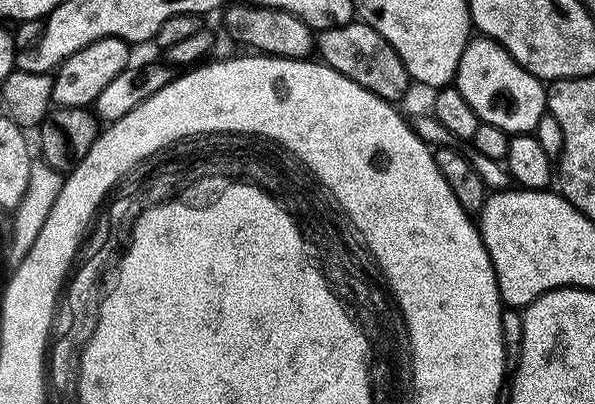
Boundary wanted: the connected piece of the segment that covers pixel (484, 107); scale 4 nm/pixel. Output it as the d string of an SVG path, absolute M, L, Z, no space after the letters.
M496 41L468 42L454 85L483 124L498 127L509 135L535 134L538 123L549 112L545 82L523 69Z

